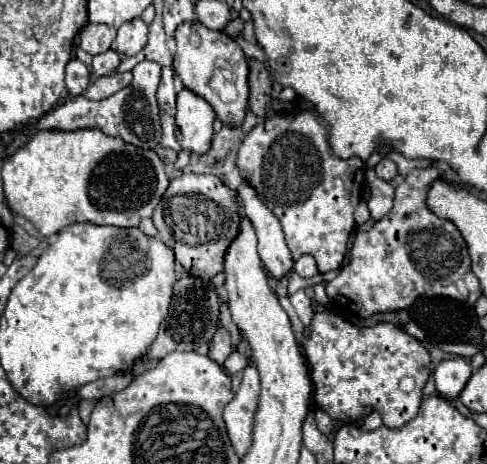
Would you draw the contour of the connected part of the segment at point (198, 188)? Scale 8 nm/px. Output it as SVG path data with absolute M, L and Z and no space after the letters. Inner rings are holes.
M184 173L170 181L154 209L152 221L160 239L174 249L178 263L186 271L212 279L216 273L224 271L224 255L240 231L240 209L238 191L230 189L220 177Z

